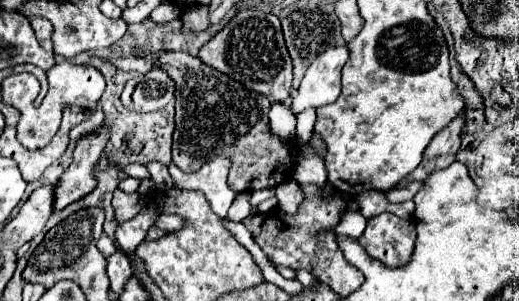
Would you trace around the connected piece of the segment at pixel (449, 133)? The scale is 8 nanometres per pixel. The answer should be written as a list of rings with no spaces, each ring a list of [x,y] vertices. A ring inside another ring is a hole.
[[[465,108],[441,132],[435,134],[433,142],[427,146],[427,150],[423,154],[421,166],[417,166],[417,170],[413,170],[413,174],[403,178],[398,183],[397,188],[403,188],[415,180],[425,180],[433,170],[449,166],[455,160],[457,150],[461,146],[463,126],[465,126]]]

